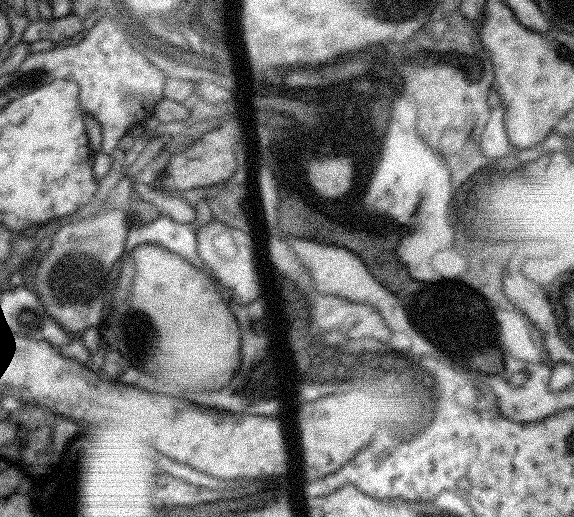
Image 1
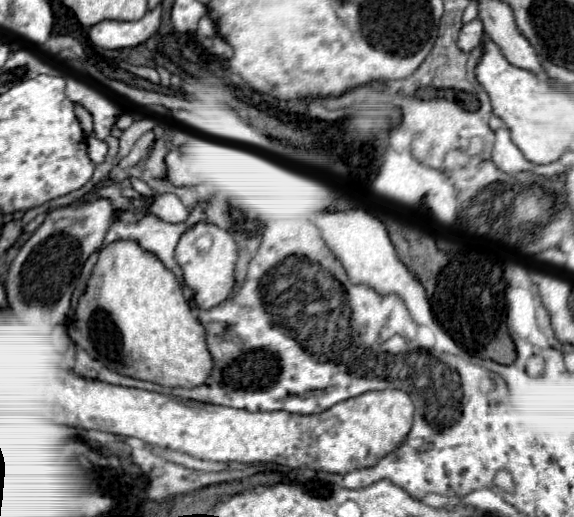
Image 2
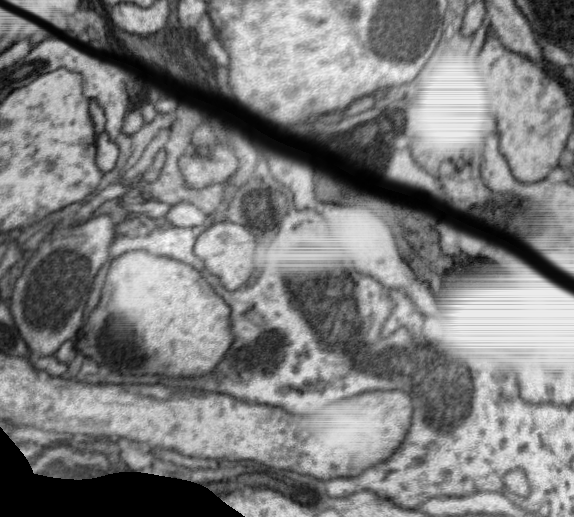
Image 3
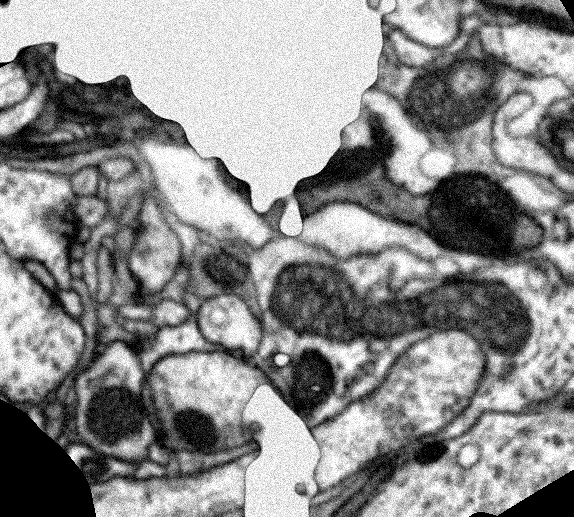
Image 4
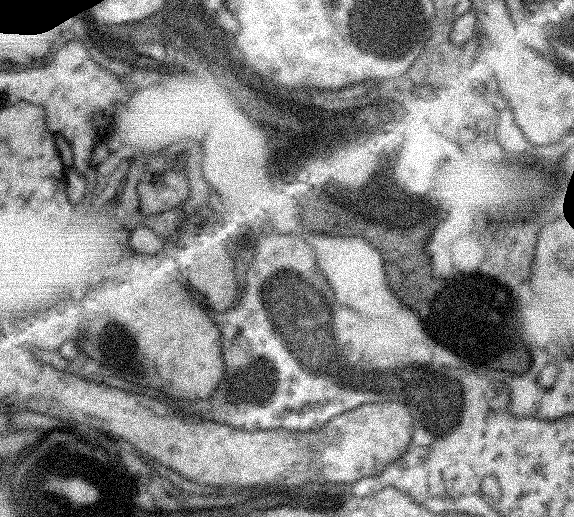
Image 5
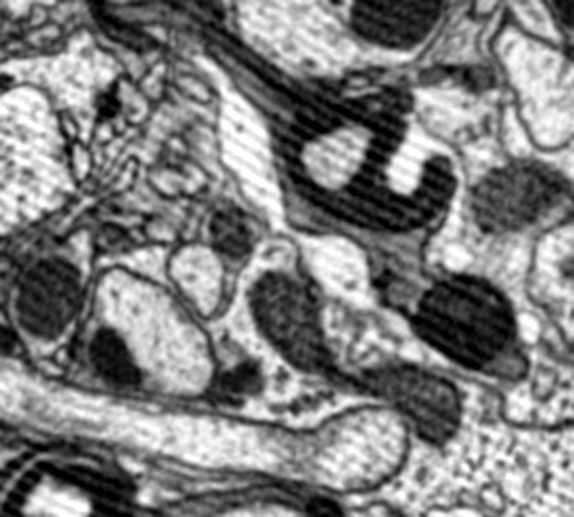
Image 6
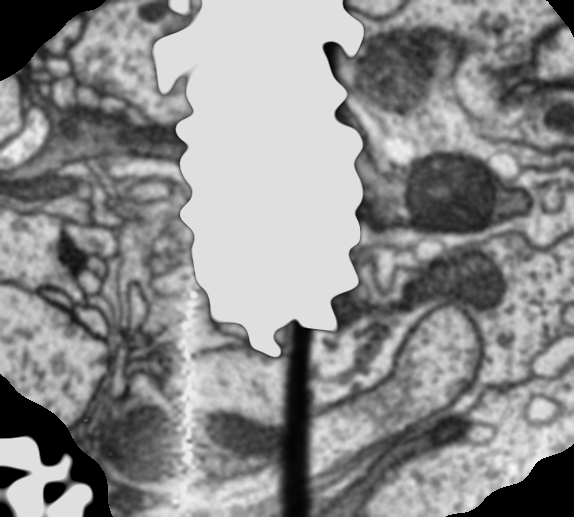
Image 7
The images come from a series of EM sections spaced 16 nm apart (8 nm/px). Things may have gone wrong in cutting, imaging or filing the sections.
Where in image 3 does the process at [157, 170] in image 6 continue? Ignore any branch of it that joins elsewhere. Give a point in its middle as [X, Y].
[221, 164]

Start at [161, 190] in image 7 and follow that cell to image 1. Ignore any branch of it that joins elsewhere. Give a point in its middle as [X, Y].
[213, 94]

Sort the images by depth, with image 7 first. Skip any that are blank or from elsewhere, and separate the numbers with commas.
7, 6, 3, 5, 2, 4, 1

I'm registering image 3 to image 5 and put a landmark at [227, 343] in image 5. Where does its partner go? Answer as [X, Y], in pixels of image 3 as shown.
[235, 317]

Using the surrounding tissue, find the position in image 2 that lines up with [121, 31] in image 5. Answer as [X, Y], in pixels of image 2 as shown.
[117, 55]

